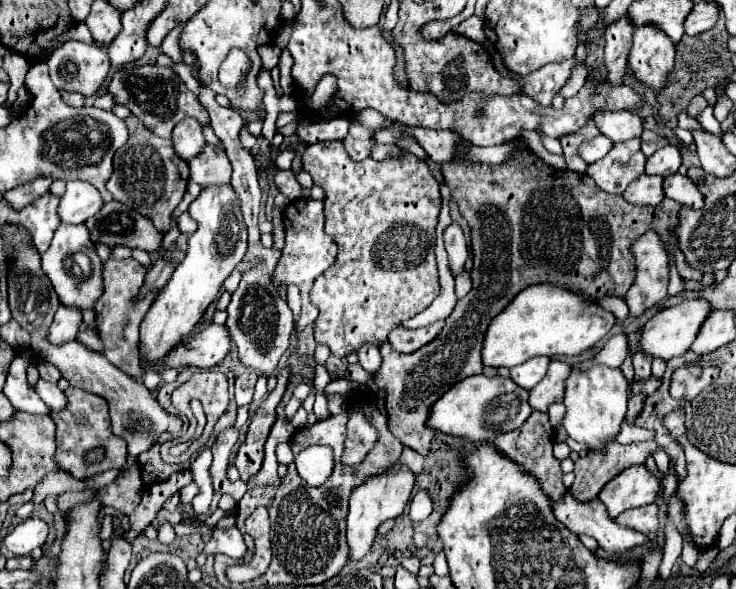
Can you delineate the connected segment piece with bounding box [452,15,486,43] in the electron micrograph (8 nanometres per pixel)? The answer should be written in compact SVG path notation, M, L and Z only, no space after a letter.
M472 15L470 17L470 21L464 21L464 23L460 23L458 27L454 27L452 31L454 33L458 33L458 35L466 35L466 37L470 37L472 41L478 41L478 43L484 43L486 41L486 35L484 35L484 21L482 19L478 19L476 15Z

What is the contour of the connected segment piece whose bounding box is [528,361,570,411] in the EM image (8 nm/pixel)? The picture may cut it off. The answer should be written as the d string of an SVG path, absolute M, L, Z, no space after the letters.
M552 361L546 377L530 391L528 403L536 411L548 411L552 403L560 403L564 399L564 379L570 373L570 365L562 361Z

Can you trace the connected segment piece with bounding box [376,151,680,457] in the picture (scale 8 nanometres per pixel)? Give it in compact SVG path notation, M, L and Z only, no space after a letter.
M518 151L514 159L504 165L464 165L464 163L444 163L442 173L446 185L450 187L452 197L456 199L462 215L466 217L472 231L472 249L474 249L474 269L472 269L472 291L456 303L456 309L446 319L446 325L438 339L428 343L426 347L402 355L390 349L390 343L384 341L380 345L382 365L376 373L380 385L386 387L386 411L388 411L388 427L402 445L418 451L426 457L430 451L430 441L434 433L424 425L428 419L428 405L436 401L450 389L450 383L462 381L468 375L482 373L480 363L480 345L484 341L484 329L488 321L516 297L522 289L534 283L550 283L562 289L582 293L586 299L596 299L604 295L624 297L628 285L632 285L632 253L628 253L628 245L640 237L640 233L648 229L656 229L664 241L668 241L668 231L678 225L680 205L672 199L664 199L656 207L636 207L628 205L622 197L608 197L596 189L596 183L586 175L574 171L560 171L546 165L532 151Z

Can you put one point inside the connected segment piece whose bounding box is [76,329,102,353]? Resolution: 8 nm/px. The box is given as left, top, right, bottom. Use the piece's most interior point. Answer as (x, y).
(88, 339)

